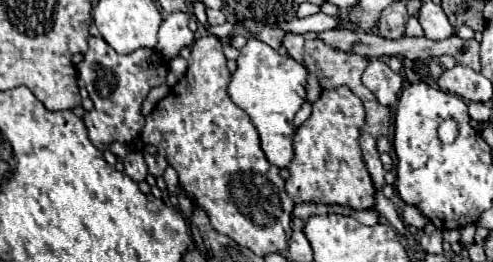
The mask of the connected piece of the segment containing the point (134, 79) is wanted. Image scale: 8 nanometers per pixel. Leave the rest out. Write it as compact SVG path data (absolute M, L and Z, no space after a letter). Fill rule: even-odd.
M89 37L89 51L85 53L85 59L77 65L77 69L79 77L87 85L89 97L95 103L95 109L83 117L89 129L91 143L97 149L105 151L113 141L131 143L135 137L139 137L145 125L141 105L153 87L165 83L167 63L163 61L163 57L157 55L153 49L137 49L133 53L121 55L113 47L109 47L103 39Z

